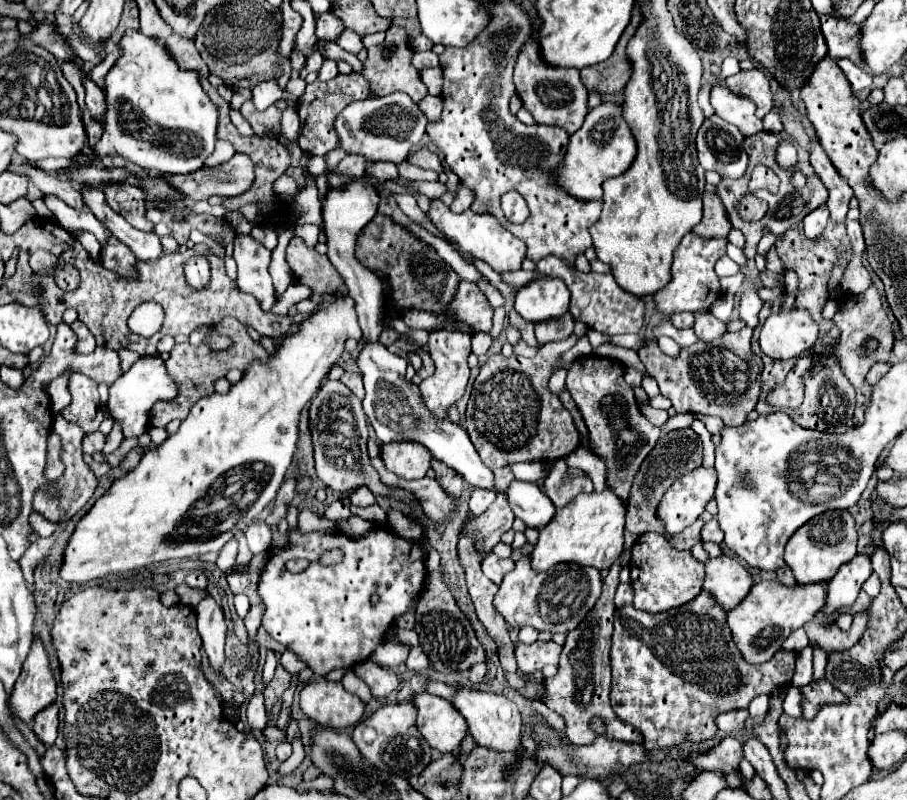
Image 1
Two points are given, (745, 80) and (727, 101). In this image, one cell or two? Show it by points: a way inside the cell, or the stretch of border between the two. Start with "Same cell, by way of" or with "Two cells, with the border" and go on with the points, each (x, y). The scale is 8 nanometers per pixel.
Two cells, with the border (724, 83), (734, 93), (736, 93), (736, 95), (748, 98), (750, 99), (750, 101), (753, 101), (756, 104), (756, 117), (759, 117), (762, 120)

